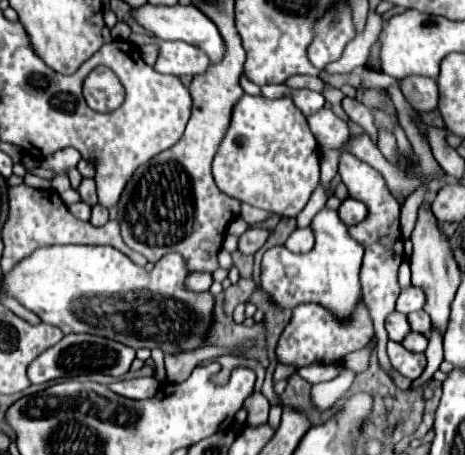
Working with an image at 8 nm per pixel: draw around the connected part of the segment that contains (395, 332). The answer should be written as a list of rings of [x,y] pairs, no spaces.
[[[394,311],[392,315],[388,315],[386,319],[386,331],[388,331],[388,337],[392,341],[402,341],[404,335],[408,335],[408,319],[404,315],[400,315],[398,311]]]

